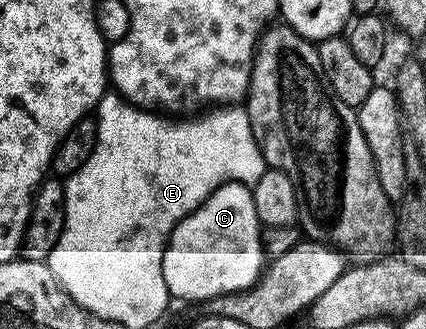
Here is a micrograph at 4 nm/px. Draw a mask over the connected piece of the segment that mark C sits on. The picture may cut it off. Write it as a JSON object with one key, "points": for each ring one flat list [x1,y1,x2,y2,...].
{"points":[[224,184,216,188,168,235,162,258,162,278,166,278,169,297,180,300,207,302,216,296,229,296,232,292,251,289,261,279,266,268,266,253,262,239,262,225,254,210,252,189,247,184]]}

